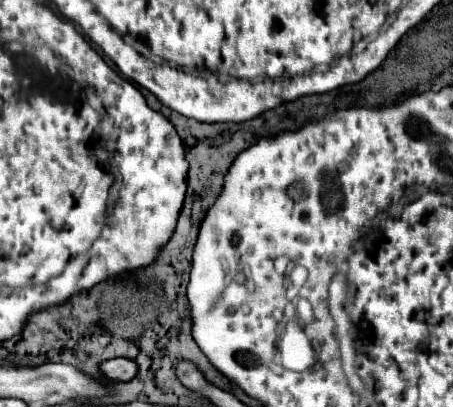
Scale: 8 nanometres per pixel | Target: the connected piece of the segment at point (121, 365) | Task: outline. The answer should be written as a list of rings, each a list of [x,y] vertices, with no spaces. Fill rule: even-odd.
[[[122,357],[120,359],[110,359],[110,361],[100,363],[100,373],[108,381],[114,381],[114,383],[130,381],[136,375],[136,363],[130,361],[130,359],[122,359]]]

